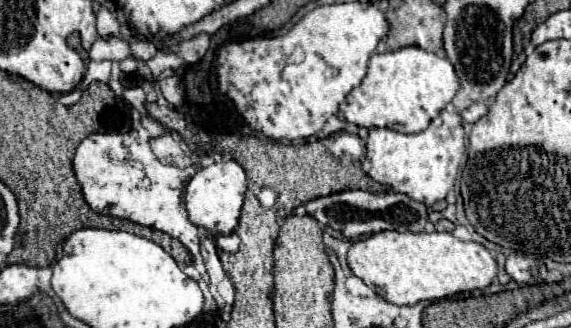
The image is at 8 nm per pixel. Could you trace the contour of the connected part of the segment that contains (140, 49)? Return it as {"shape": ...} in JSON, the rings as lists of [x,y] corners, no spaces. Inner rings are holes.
{"shape":[[[133,41],[129,47],[133,51],[133,57],[135,59],[143,59],[143,61],[149,61],[159,53],[157,47],[153,43],[147,43],[147,41]]]}

